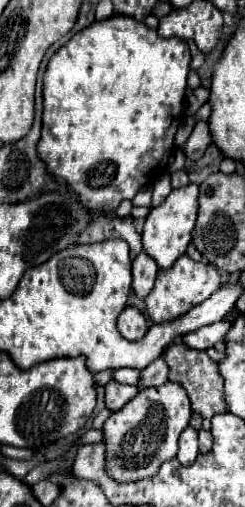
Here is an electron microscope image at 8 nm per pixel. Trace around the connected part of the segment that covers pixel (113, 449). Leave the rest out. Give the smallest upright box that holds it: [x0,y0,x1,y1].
[103,381,191,483]

